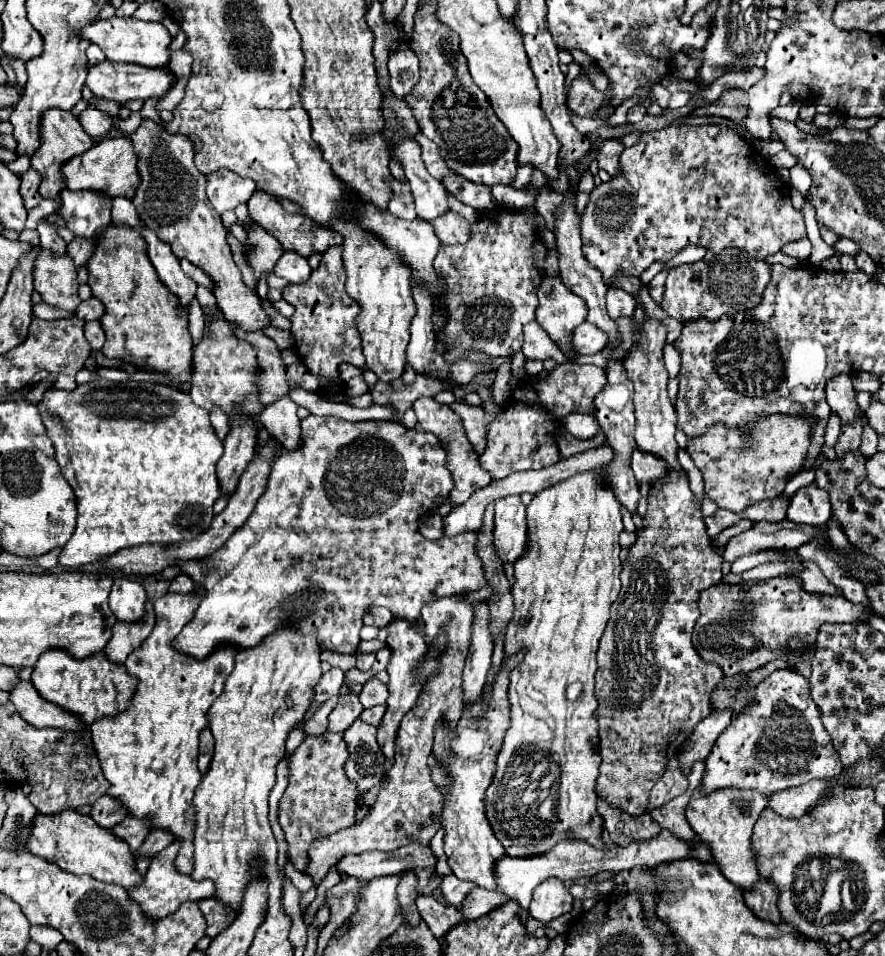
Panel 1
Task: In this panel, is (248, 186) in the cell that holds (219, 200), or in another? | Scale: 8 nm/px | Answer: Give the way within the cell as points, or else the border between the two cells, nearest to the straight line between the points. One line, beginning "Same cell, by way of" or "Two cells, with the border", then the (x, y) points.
Same cell, by way of (232, 189)

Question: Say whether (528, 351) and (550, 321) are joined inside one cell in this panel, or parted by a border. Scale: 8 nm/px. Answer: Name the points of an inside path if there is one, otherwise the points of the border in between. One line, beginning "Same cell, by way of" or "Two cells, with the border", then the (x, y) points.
Two cells, with the border (536, 320), (547, 332), (547, 335), (557, 344), (557, 347), (565, 353), (565, 357), (569, 361)

